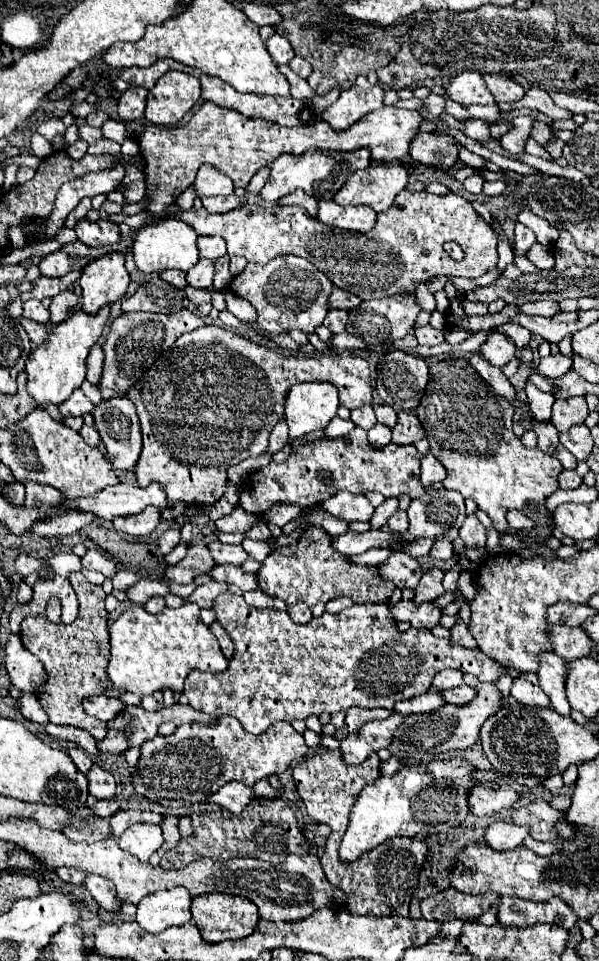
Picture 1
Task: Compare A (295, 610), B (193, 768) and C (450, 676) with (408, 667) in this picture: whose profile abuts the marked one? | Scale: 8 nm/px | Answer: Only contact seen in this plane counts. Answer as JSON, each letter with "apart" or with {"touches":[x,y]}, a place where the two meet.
{"A":{"touches":[296,622]},"B":{"touches":[246,729]},"C":{"touches":[445,668]}}

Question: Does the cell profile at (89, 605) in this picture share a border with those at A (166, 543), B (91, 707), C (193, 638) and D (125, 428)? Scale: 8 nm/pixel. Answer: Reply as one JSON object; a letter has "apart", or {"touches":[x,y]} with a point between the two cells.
{"A":"apart","B":{"touches":[89,714]},"C":{"touches":[108,657]},"D":"apart"}

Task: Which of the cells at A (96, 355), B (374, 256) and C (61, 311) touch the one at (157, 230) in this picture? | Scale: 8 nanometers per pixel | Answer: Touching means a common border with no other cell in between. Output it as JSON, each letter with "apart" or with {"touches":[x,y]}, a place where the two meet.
{"A":"apart","B":{"touches":[186,222]},"C":"apart"}

